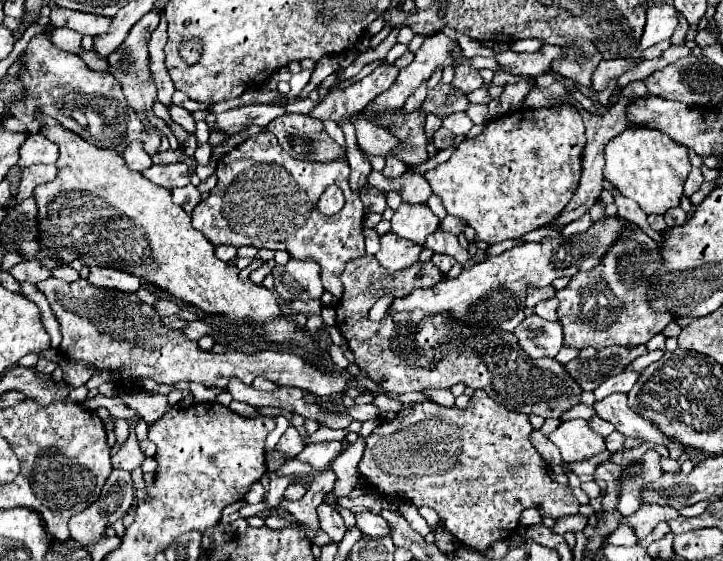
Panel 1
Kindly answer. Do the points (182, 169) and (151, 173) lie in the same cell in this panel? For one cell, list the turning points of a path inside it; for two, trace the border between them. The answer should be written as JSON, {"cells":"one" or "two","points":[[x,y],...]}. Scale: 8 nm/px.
{"cells":"one","points":[[157,178]]}

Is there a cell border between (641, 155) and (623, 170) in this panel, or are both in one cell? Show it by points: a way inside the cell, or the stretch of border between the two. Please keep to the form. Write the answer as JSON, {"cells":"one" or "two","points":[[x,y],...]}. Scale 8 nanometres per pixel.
{"cells":"one","points":[[638,161]]}

